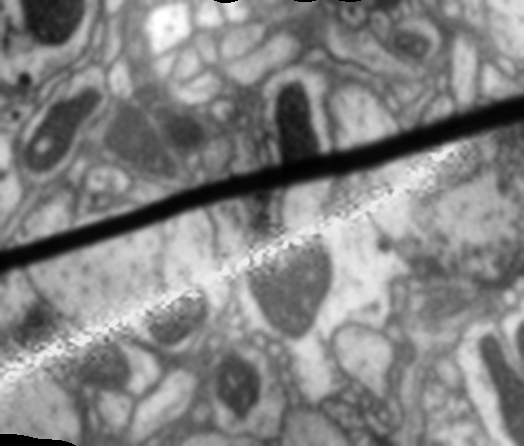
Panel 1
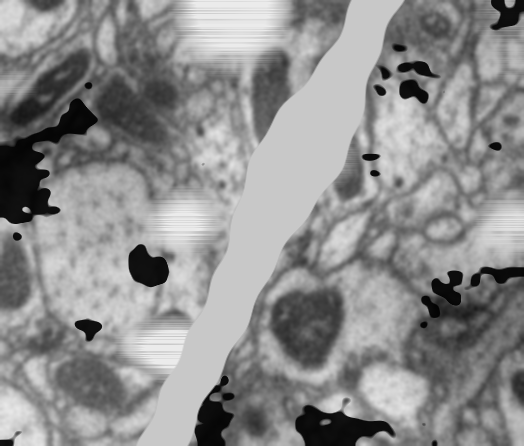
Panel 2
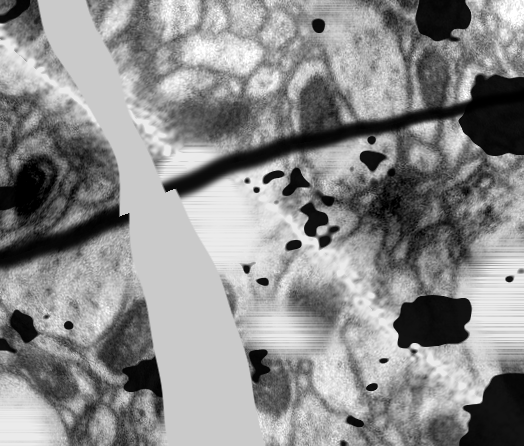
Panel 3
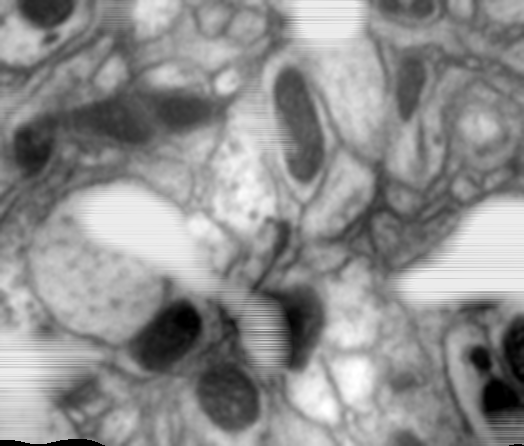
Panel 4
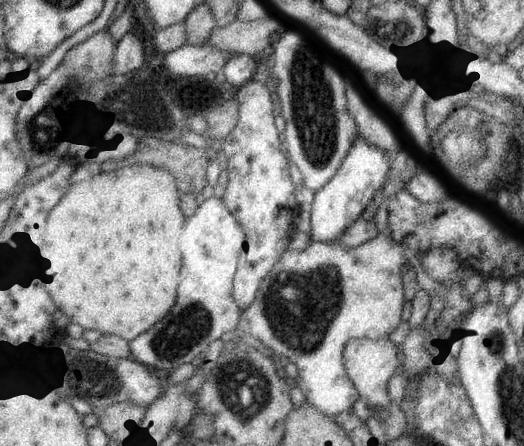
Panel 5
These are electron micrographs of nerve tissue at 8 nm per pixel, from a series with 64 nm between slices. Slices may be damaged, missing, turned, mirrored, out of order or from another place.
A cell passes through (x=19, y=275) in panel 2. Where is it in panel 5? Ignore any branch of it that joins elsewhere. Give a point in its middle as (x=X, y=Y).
(x=14, y=295)

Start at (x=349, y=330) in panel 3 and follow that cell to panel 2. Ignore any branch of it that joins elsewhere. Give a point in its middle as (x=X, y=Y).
(x=397, y=392)

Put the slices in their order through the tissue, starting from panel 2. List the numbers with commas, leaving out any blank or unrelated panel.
2, 1, 5, 4, 3

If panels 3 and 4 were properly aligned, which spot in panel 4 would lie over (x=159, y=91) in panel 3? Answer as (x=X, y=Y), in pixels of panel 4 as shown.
(x=138, y=85)

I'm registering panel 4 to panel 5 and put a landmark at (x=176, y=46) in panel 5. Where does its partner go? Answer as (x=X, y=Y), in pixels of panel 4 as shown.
(x=165, y=58)

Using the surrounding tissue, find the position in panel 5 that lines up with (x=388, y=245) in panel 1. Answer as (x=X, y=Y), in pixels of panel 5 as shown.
(x=407, y=253)

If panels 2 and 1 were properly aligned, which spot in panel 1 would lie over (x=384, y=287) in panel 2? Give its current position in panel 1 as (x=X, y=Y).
(x=370, y=249)

